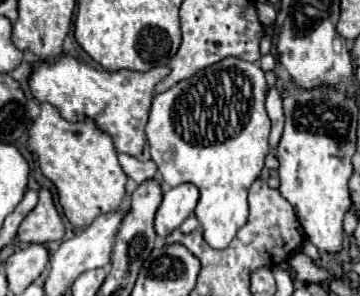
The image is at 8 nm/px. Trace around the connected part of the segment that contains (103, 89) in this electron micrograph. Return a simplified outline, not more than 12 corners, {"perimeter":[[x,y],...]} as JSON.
{"perimeter":[[38,61],[32,95],[138,157],[170,73]]}

